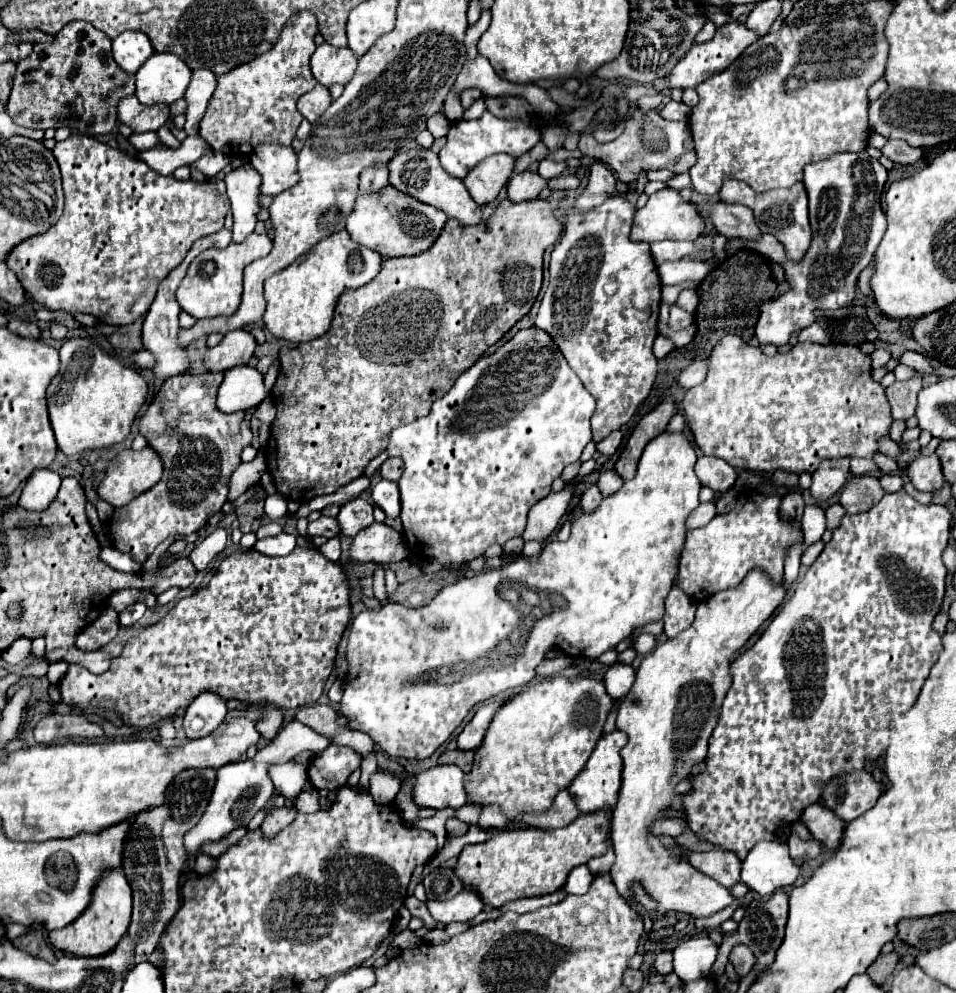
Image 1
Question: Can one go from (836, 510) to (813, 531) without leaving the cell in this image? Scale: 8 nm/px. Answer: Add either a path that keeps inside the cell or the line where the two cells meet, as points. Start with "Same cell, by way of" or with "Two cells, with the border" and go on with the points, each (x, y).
Two cells, with the border (825, 511), (827, 528)

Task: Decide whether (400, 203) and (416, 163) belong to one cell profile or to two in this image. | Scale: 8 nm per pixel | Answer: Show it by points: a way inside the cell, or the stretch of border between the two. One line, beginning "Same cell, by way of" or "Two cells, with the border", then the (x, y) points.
Two cells, with the border (389, 183), (396, 190), (400, 190), (400, 192), (440, 210)

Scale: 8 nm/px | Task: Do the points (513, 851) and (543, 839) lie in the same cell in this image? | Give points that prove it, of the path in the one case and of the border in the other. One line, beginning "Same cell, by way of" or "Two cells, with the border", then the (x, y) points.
Same cell, by way of (528, 837)

